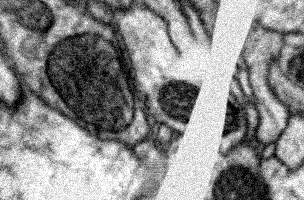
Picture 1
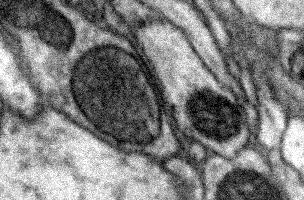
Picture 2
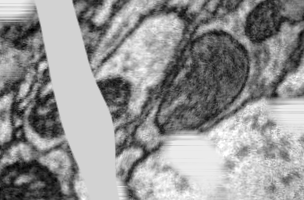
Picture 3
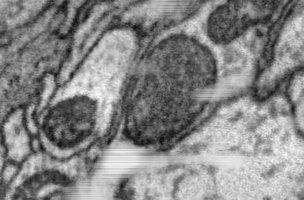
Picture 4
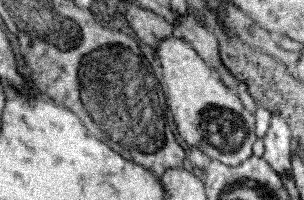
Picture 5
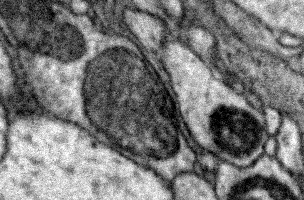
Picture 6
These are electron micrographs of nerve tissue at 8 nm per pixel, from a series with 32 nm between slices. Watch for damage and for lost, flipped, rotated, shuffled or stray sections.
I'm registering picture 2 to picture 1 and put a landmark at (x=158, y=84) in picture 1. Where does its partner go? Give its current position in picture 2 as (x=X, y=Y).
(x=184, y=93)

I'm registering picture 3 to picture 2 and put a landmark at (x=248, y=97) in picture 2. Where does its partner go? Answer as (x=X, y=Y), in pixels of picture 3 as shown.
(x=27, y=90)

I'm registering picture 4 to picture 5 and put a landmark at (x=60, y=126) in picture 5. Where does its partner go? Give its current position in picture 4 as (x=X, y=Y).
(x=233, y=117)

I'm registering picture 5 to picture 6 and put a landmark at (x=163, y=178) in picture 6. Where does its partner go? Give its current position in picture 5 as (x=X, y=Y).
(x=152, y=175)

